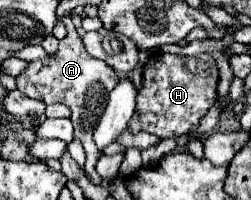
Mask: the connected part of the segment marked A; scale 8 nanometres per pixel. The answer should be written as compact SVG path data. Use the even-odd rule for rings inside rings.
M63 16L61 22L65 24L65 28L69 30L67 36L59 42L59 50L53 56L45 56L43 60L37 62L29 62L29 68L23 70L17 76L17 90L21 90L25 96L29 98L37 98L45 104L67 104L71 108L71 122L75 126L75 138L79 138L85 146L85 154L87 154L87 174L93 176L95 184L101 184L101 176L95 172L95 164L101 158L99 148L93 142L93 128L99 122L99 116L103 116L105 108L107 108L107 100L109 100L109 92L115 88L115 84L119 82L119 76L115 70L111 70L111 66L107 66L103 60L93 58L91 54L87 54L83 40L79 38L71 16Z

